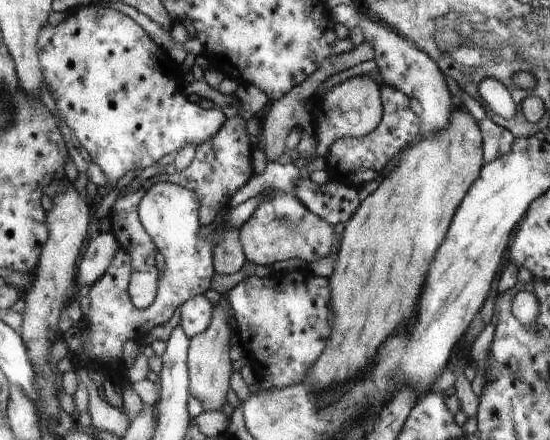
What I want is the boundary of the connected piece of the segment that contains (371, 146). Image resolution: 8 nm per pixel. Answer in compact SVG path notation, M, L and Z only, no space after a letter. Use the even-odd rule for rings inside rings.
M388 84L381 86L381 92L383 115L379 125L367 136L339 139L332 145L325 170L329 181L348 185L356 190L367 183L380 181L393 155L399 155L401 149L417 141L422 131L422 121L419 121L419 117L409 107L407 94Z

